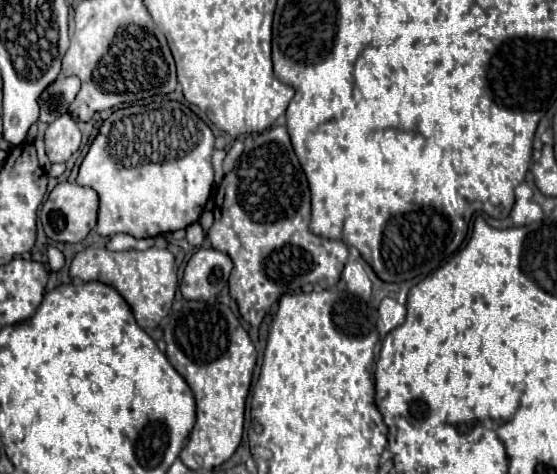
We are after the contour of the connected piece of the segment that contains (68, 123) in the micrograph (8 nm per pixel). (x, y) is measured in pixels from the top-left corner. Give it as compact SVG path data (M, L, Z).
M71 115L57 117L45 131L45 153L51 163L65 163L81 145L81 131Z

